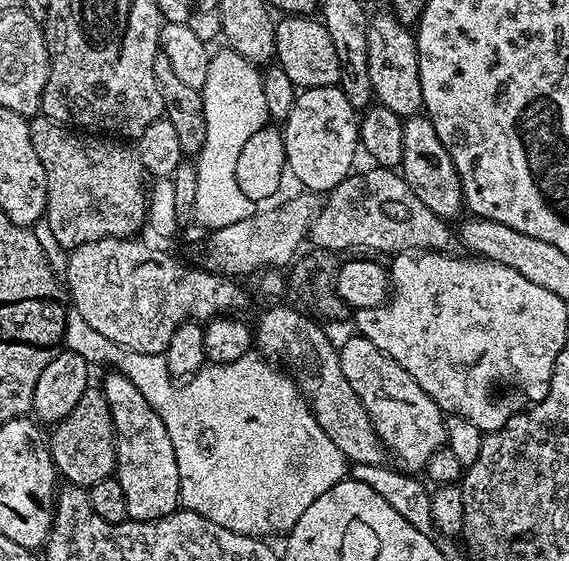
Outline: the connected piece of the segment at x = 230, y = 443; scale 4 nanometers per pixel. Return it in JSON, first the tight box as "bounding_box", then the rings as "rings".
{"bounding_box":[63,312,350,536],"rings":[[[74,312],[69,313],[66,320],[63,345],[70,352],[82,356],[82,360],[86,360],[93,367],[104,366],[109,362],[112,365],[109,367],[115,373],[124,374],[128,378],[132,378],[134,384],[138,384],[138,392],[142,392],[142,396],[146,396],[146,400],[150,400],[150,408],[154,408],[154,412],[158,412],[158,416],[162,416],[162,424],[166,424],[166,432],[170,432],[170,444],[174,444],[174,456],[178,460],[180,506],[185,510],[193,510],[206,516],[206,520],[214,520],[214,524],[222,524],[222,528],[230,528],[230,532],[253,536],[287,535],[288,531],[294,528],[294,524],[298,524],[298,516],[302,516],[302,512],[306,512],[306,508],[310,508],[310,504],[314,504],[314,500],[318,500],[318,496],[322,496],[322,492],[330,492],[330,488],[334,488],[334,484],[345,481],[349,477],[350,463],[348,458],[342,456],[342,452],[338,452],[337,446],[334,445],[334,440],[330,440],[330,436],[326,436],[326,432],[322,430],[322,424],[318,424],[312,407],[308,405],[307,398],[300,393],[299,385],[293,379],[291,382],[282,371],[275,370],[272,367],[275,365],[271,361],[265,360],[255,353],[243,354],[238,360],[226,364],[206,364],[194,377],[187,379],[183,384],[178,384],[177,379],[170,376],[170,368],[166,368],[163,354],[130,352],[126,348],[114,344],[114,340],[106,340],[106,336],[102,336],[95,328],[90,328],[90,324],[86,324],[86,320],[82,320],[82,316],[78,316]]]}

